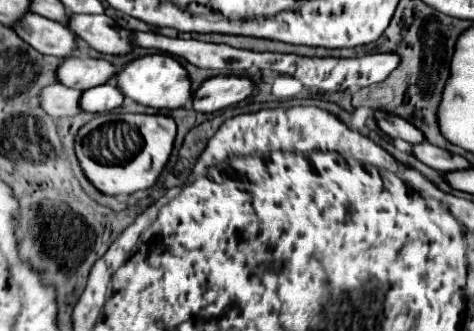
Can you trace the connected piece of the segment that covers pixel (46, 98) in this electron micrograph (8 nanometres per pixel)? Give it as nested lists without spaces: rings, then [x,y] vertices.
[[[52,83],[42,87],[42,91],[38,93],[38,101],[40,101],[40,109],[46,111],[52,117],[62,117],[62,115],[76,115],[78,109],[78,91],[68,89],[60,83]]]

